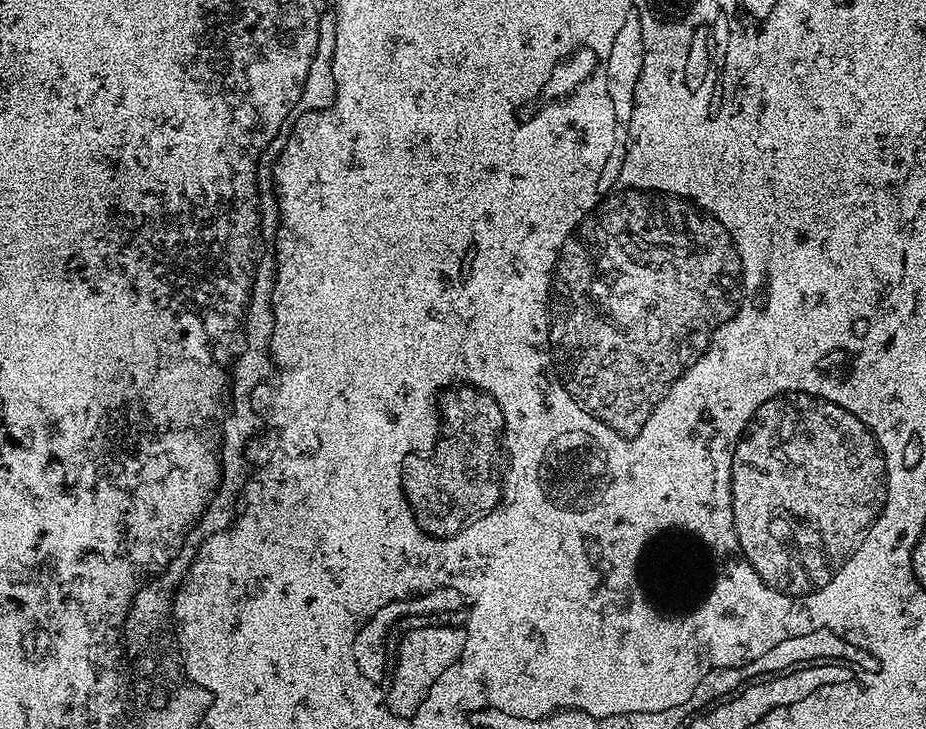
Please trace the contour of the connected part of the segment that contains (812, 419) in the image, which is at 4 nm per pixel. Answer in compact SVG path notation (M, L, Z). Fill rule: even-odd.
M783 388L772 392L770 398L760 400L752 412L748 412L748 420L740 424L740 432L736 432L736 440L732 440L733 457L729 459L729 490L736 494L736 510L730 514L734 529L736 546L747 568L752 568L752 574L761 579L763 588L768 592L786 597L809 597L819 595L836 581L836 575L844 571L852 557L858 558L858 550L862 550L868 535L884 521L884 508L890 503L892 496L892 468L890 457L884 453L882 439L878 438L877 430L867 423L867 419L859 413L852 412L851 408L844 408L839 401L822 398L821 392L808 392L798 388Z

